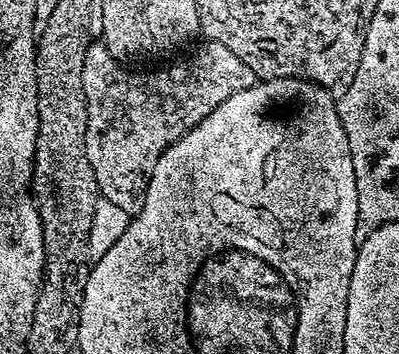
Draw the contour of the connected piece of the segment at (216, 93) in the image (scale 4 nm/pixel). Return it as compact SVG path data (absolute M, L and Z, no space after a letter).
M205 40L190 56L161 68L158 72L128 72L126 65L115 59L103 42L90 43L83 58L83 94L87 106L87 134L85 149L87 162L95 174L97 191L107 199L115 202L120 209L135 214L141 208L141 200L149 185L149 176L155 170L155 162L185 132L190 132L195 125L203 122L211 110L215 110L231 94L247 90L259 82L251 66L231 54L227 46L214 40Z

